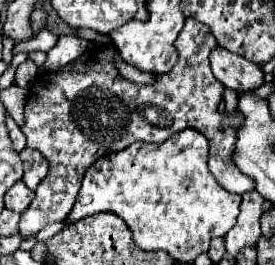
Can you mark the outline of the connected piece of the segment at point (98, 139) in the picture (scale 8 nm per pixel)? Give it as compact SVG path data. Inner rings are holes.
M188 17L176 39L176 67L170 73L156 75L152 85L138 87L136 83L124 79L118 69L116 73L98 73L88 67L86 73L78 73L76 63L56 73L38 75L28 93L24 109L26 123L22 133L28 141L26 147L38 149L48 161L48 175L40 181L32 205L20 215L20 233L24 239L34 237L48 223L58 223L68 217L84 173L96 159L122 151L136 141L162 143L184 129L196 129L208 139L210 173L226 191L242 195L256 187L254 181L240 173L232 161L236 131L242 119L238 111L232 115L218 111L224 85L216 83L216 77L208 67L212 47L218 47L218 43L210 29L194 17ZM98 89L104 99L98 97Z

